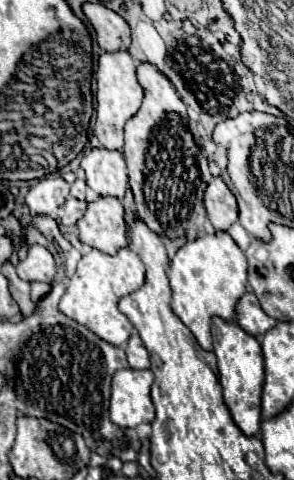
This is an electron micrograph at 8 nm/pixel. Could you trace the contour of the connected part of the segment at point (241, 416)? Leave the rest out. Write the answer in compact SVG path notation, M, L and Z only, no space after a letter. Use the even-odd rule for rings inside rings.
M221 318L211 320L213 334L213 352L217 356L223 398L231 412L233 422L245 436L255 436L261 430L261 390L263 390L263 352L257 338L249 336L235 322L225 322Z

